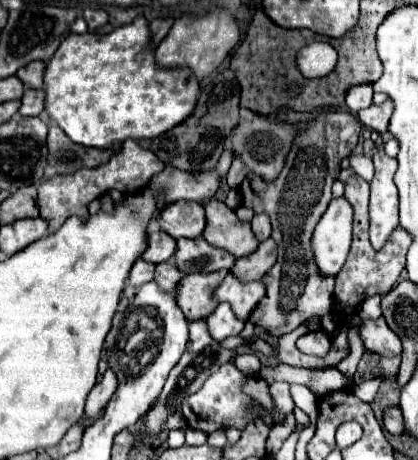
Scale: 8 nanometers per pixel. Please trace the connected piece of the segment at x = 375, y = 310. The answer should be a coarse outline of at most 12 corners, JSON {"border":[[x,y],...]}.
{"border":[[381,296],[367,298],[361,304],[362,319],[378,319],[382,315]]}

